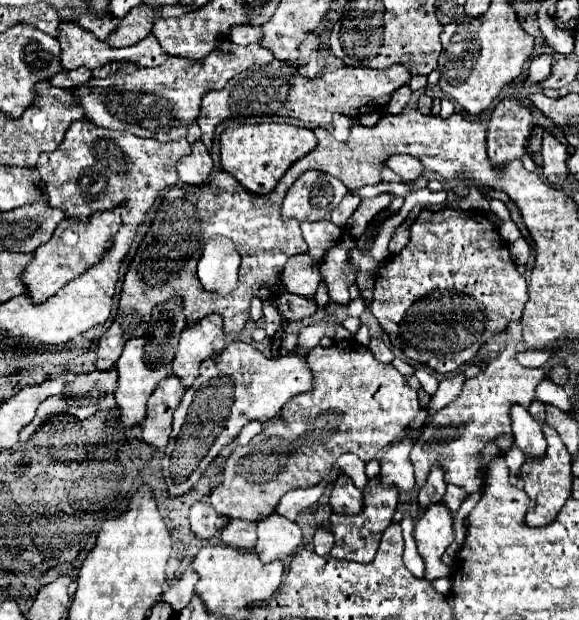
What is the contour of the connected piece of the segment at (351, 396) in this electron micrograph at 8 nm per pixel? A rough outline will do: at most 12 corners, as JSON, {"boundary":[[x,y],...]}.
{"boundary":[[352,338],[312,348],[278,436],[238,446],[218,514],[268,518],[340,454],[364,462],[420,412]]}

